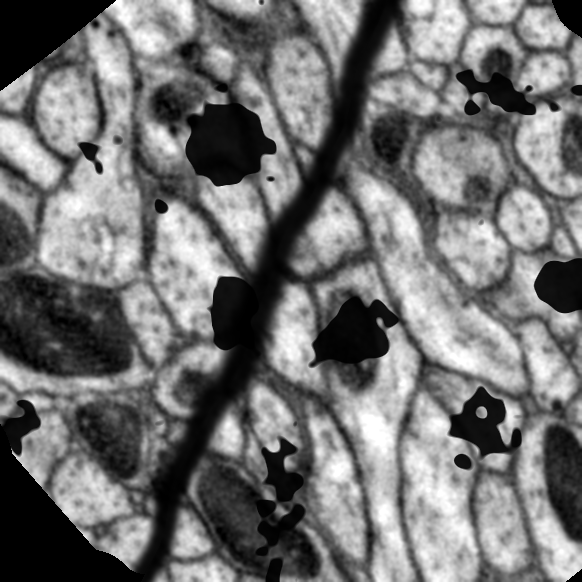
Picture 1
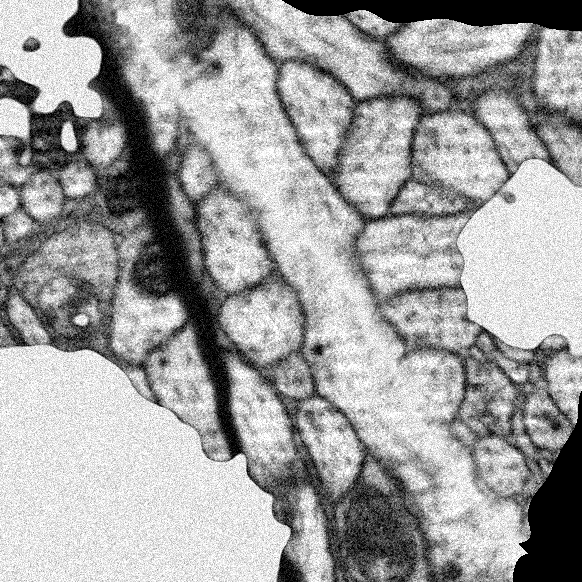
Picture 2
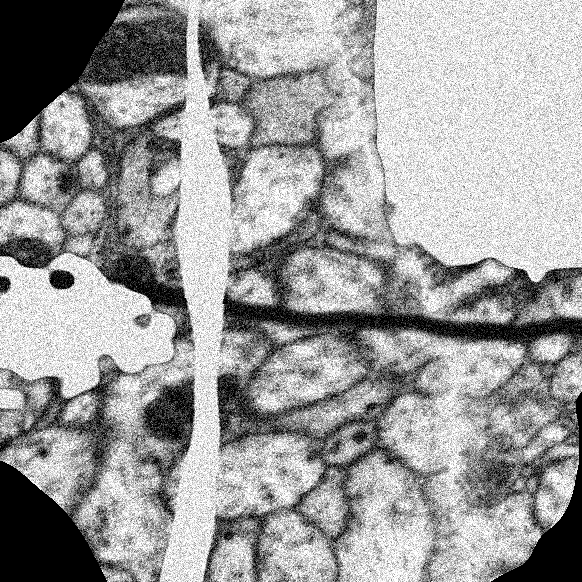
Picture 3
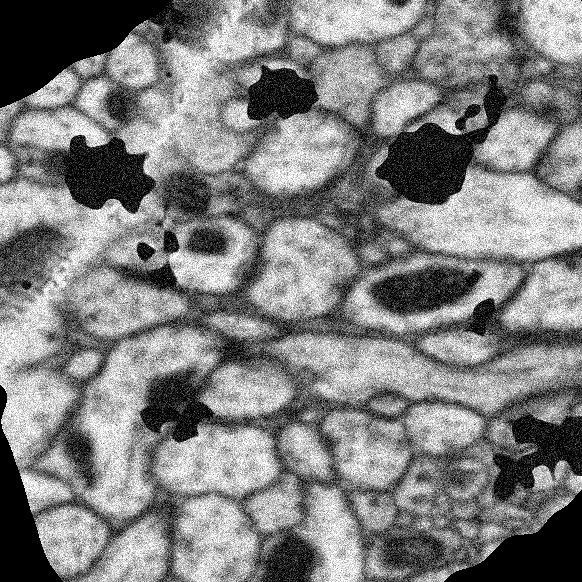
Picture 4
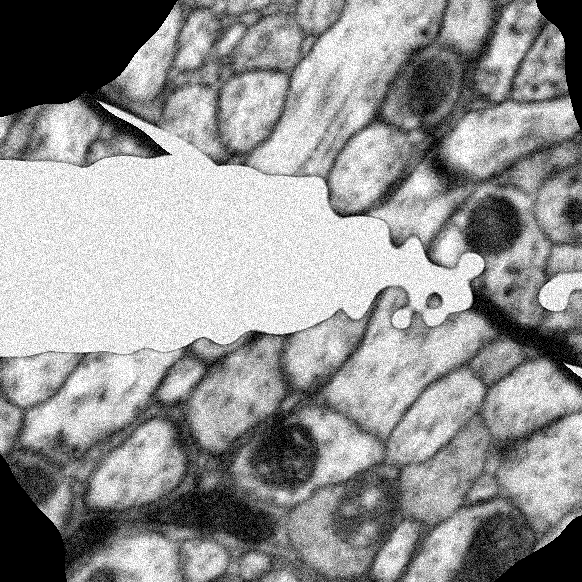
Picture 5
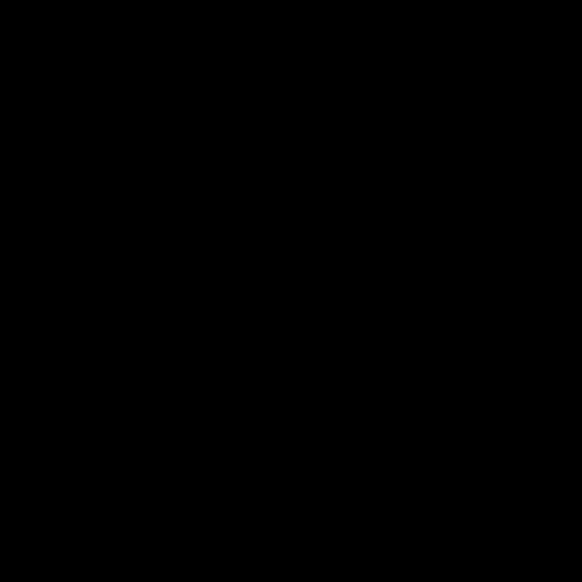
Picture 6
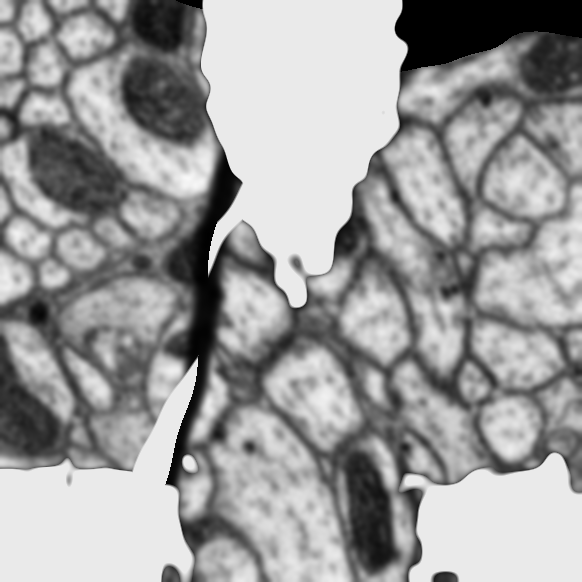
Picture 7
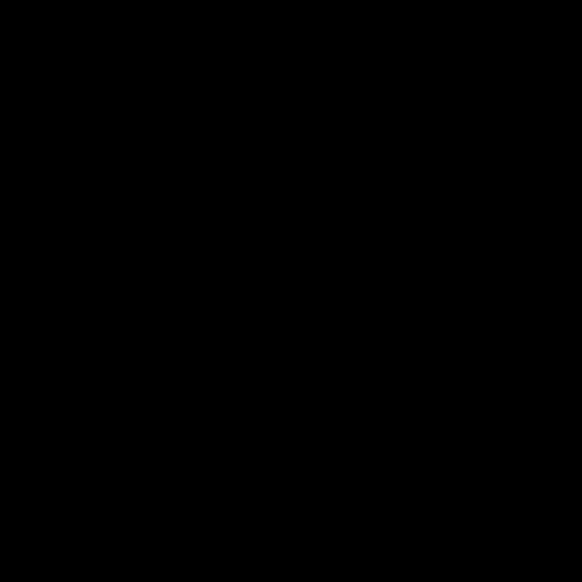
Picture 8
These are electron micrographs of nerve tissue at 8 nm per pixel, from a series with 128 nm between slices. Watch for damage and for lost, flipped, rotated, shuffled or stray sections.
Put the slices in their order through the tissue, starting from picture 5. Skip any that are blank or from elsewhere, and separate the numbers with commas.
5, 2, 7, 3, 4, 1

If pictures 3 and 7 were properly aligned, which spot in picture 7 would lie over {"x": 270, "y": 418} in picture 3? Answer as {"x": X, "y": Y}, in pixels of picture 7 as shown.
{"x": 402, "y": 241}

